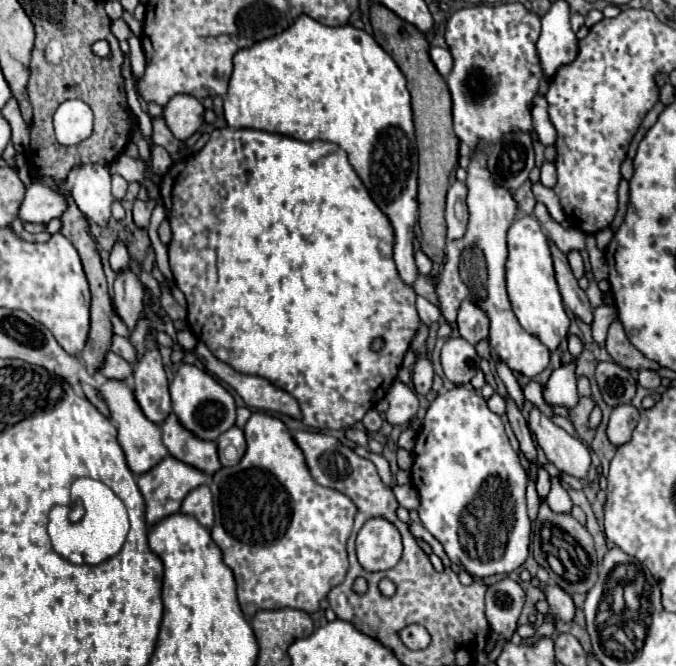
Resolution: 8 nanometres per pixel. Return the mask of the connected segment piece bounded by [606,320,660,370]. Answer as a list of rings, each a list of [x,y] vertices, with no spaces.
[[[614,320],[608,328],[608,340],[606,340],[606,350],[612,356],[612,360],[628,370],[658,370],[660,366],[648,358],[644,358],[644,354],[640,354],[630,340],[626,338],[622,324],[618,320]]]

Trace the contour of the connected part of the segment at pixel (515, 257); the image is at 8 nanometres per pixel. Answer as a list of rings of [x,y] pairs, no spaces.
[[[534,216],[516,218],[508,230],[508,260],[506,260],[506,284],[512,310],[522,324],[522,328],[542,340],[548,350],[556,350],[556,346],[568,336],[568,314],[562,304],[562,296],[558,292],[552,254],[548,246],[548,238]]]

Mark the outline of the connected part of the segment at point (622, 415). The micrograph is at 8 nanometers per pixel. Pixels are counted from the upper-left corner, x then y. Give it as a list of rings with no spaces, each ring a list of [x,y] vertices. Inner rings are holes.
[[[632,404],[614,408],[614,412],[608,420],[608,428],[606,428],[606,436],[608,436],[610,444],[622,446],[624,442],[630,442],[632,430],[636,428],[636,424],[638,424],[638,410]]]

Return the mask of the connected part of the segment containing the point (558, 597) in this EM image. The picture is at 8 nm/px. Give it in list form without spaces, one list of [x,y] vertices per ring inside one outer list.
[[[548,584],[548,588],[546,588],[546,600],[550,604],[550,612],[558,620],[562,620],[562,622],[572,622],[574,620],[574,614],[576,614],[574,602],[572,602],[572,598],[560,586]]]

